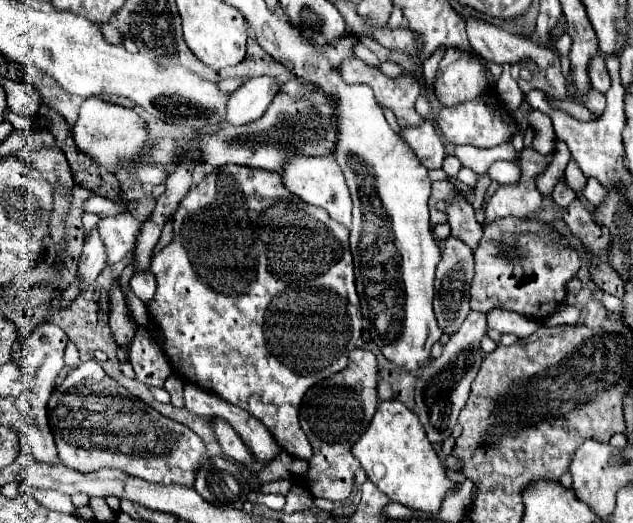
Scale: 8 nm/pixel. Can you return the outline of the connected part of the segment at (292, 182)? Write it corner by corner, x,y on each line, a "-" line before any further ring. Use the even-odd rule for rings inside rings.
295,157
291,163
281,173
287,189
295,195
299,195
303,201
315,207
323,207
331,219
343,223
345,227
351,227
351,197
349,189
345,183
345,175
339,169
337,161
333,157
323,157
323,159
305,159
305,157

